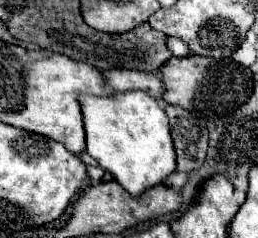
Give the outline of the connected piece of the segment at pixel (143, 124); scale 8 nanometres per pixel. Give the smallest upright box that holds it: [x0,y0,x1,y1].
[81,90,177,196]

